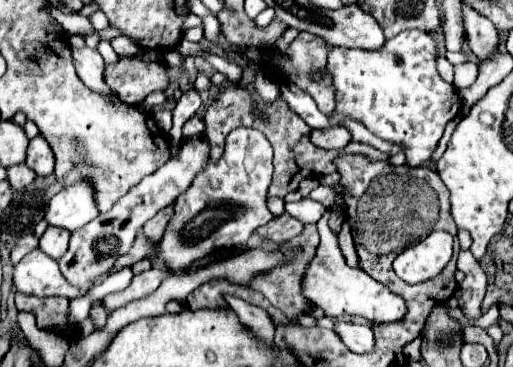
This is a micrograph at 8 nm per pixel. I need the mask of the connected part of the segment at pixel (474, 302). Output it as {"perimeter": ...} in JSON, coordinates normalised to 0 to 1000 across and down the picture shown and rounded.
{"perimeter":[[[899,684],[891,706],[891,733],[906,744],[906,760],[895,771],[895,793],[887,809],[895,815],[895,837],[910,869],[938,864],[938,820],[949,787],[949,755],[938,722],[926,711],[918,684]]]}

